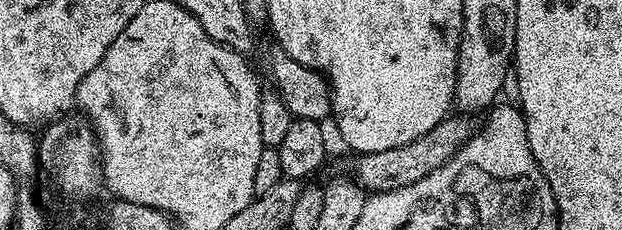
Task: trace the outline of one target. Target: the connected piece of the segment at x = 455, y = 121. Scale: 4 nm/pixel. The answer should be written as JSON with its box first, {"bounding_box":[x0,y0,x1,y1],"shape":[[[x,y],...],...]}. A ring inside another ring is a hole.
{"bounding_box":[352,115,471,194],"shape":[[[456,115],[446,117],[441,124],[427,131],[427,135],[419,135],[419,139],[411,139],[411,143],[403,143],[403,147],[391,147],[391,151],[360,154],[353,165],[352,180],[362,190],[375,194],[407,187],[408,184],[416,183],[419,179],[441,169],[465,146],[471,136],[470,118],[465,115],[457,116],[461,117]]]}

